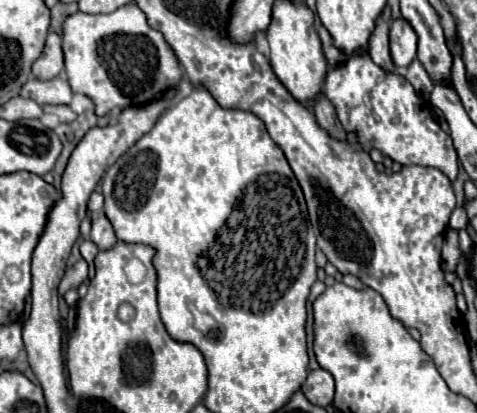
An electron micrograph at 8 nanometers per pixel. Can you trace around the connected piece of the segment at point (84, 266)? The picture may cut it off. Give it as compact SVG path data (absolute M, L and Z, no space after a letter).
M81 259L71 268L66 269L64 278L62 278L58 286L58 294L63 296L71 286L77 288L86 279L88 279L88 263Z

